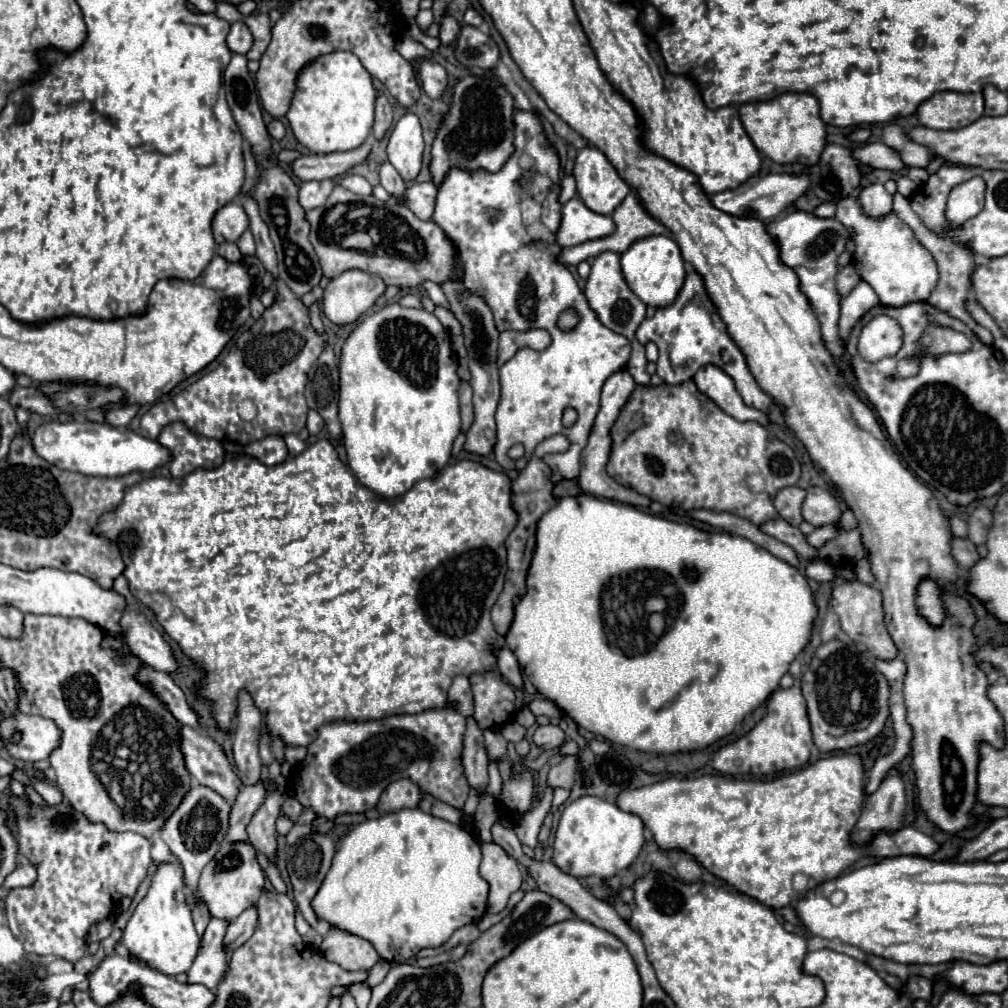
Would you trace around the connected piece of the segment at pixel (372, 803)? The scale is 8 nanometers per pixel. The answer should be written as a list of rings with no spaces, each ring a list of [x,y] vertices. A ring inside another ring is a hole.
[[[457,676],[449,688],[447,706],[425,710],[419,714],[401,714],[401,716],[387,716],[383,720],[369,720],[369,722],[331,722],[319,728],[315,742],[307,746],[307,756],[295,774],[291,784],[293,798],[303,806],[311,808],[317,816],[335,818],[339,814],[359,814],[367,812],[377,806],[381,792],[399,778],[409,778],[417,782],[423,792],[435,796],[437,800],[453,806],[463,808],[469,786],[463,776],[463,766],[459,754],[463,750],[463,736],[467,730],[467,718],[473,716],[473,694],[469,688],[467,676]]]

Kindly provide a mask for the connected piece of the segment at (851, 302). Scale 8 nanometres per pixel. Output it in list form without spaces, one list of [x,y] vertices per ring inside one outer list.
[[[859,282],[859,286],[853,288],[853,292],[847,298],[843,298],[841,318],[839,318],[839,334],[843,342],[849,338],[853,324],[857,324],[859,318],[865,312],[869,312],[869,308],[873,308],[873,304],[879,304],[879,298],[873,292],[873,288],[869,288],[869,284],[865,282]]]

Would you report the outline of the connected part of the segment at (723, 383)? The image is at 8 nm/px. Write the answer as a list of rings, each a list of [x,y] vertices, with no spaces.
[[[707,364],[703,368],[697,370],[695,374],[695,384],[701,392],[705,392],[723,412],[729,412],[731,416],[737,416],[737,420],[745,420],[745,422],[757,422],[761,426],[769,426],[769,418],[767,414],[763,414],[761,410],[749,408],[743,404],[741,396],[735,390],[733,380],[721,372],[721,368]]]

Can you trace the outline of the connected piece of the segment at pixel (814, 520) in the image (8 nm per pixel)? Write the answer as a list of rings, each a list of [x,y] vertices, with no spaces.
[[[819,486],[807,488],[807,496],[803,500],[803,520],[813,524],[815,528],[833,524],[841,518],[841,508],[835,500],[835,496],[829,490],[823,490]]]

